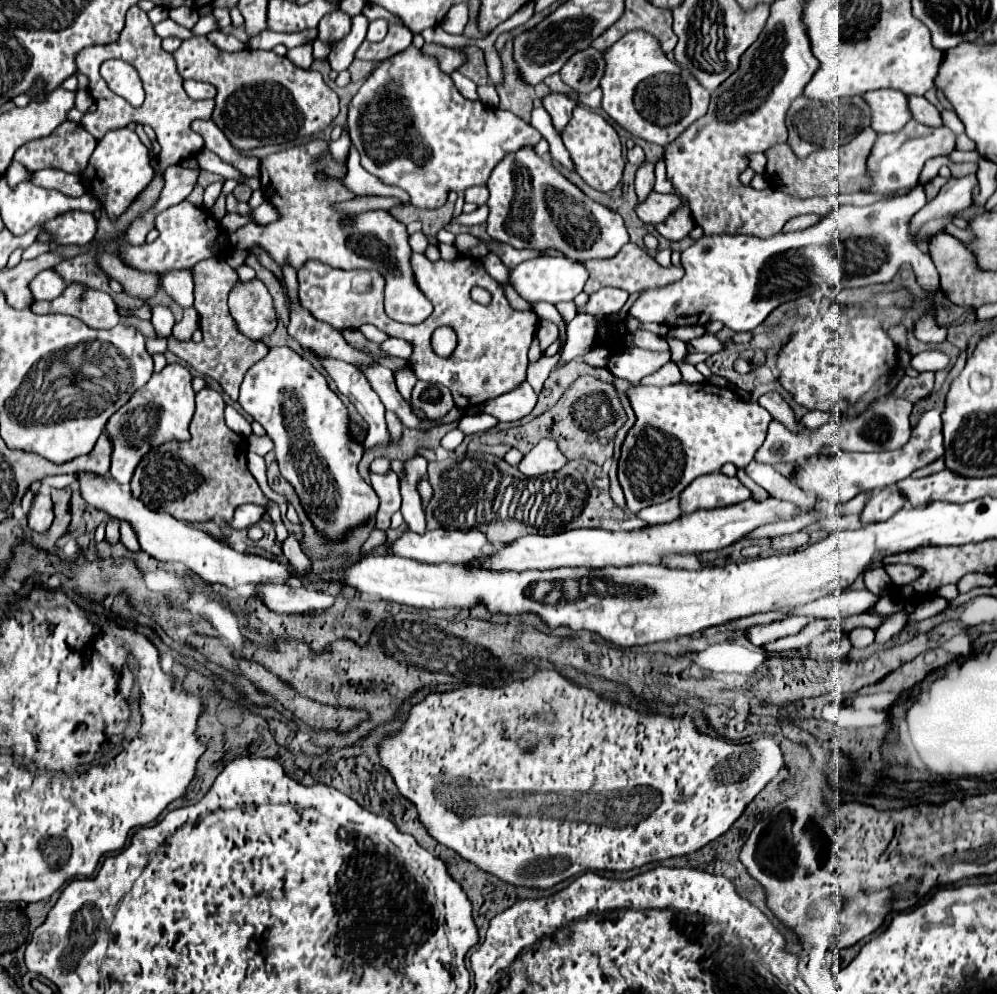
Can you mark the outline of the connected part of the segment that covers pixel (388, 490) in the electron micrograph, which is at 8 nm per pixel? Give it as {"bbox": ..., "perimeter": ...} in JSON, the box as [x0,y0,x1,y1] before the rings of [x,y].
{"bbox":[371,471,401,531],"perimeter":[[[393,471],[385,475],[371,473],[371,485],[379,497],[379,511],[377,511],[377,523],[375,527],[385,531],[389,529],[389,519],[395,511],[401,507],[401,493],[399,493],[399,479]]]}

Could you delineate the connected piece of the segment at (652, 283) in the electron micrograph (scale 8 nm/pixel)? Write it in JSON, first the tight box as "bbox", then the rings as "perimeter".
{"bbox":[585,243,683,293],"perimeter":[[[627,243],[617,257],[605,259],[605,261],[585,261],[585,269],[589,271],[589,281],[585,285],[585,293],[595,293],[601,287],[617,287],[627,293],[639,293],[651,287],[663,287],[667,283],[675,283],[683,277],[683,267],[661,267],[653,257],[647,255],[645,249],[637,247],[635,243]]]}

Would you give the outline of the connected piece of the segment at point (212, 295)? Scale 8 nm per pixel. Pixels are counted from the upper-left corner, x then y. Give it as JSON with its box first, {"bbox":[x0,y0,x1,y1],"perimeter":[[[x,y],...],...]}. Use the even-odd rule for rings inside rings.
{"bbox":[167,259,269,401],"perimeter":[[[225,259],[201,261],[201,265],[195,265],[193,269],[197,269],[195,309],[201,317],[199,325],[203,331],[203,339],[199,343],[193,343],[193,341],[179,341],[173,335],[169,335],[167,337],[169,349],[177,357],[181,357],[187,365],[191,365],[195,371],[215,379],[223,387],[223,391],[233,401],[237,401],[239,385],[241,385],[247,369],[253,367],[257,361],[261,361],[269,349],[263,341],[249,341],[249,339],[241,337],[241,333],[237,333],[237,329],[233,329],[233,321],[231,321],[229,309],[227,309],[227,295],[229,295],[229,289],[233,287],[233,281],[239,279],[235,269],[229,267],[229,263]]]}

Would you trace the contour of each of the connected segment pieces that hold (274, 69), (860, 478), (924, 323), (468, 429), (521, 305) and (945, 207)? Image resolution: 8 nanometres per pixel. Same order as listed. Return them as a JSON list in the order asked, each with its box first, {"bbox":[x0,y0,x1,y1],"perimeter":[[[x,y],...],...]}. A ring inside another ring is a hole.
[{"bbox":[173,35,339,151],"perimeter":[[[197,35],[193,39],[183,41],[183,45],[173,53],[177,61],[177,69],[185,79],[205,81],[217,87],[217,109],[213,113],[213,121],[221,131],[227,133],[227,137],[233,141],[233,145],[241,151],[251,151],[255,147],[263,145],[275,145],[275,143],[287,143],[297,137],[309,137],[315,133],[321,133],[327,129],[327,125],[337,117],[339,113],[339,99],[335,91],[323,81],[319,71],[311,69],[297,69],[287,57],[279,57],[273,51],[221,51],[217,49],[205,35]]]},{"bbox":[793,411,945,503],"perimeter":[[[927,411],[921,415],[919,423],[915,425],[911,439],[895,451],[881,451],[881,453],[843,453],[841,457],[823,457],[823,455],[813,455],[807,457],[805,463],[797,469],[793,483],[799,485],[805,491],[817,493],[821,499],[827,499],[829,495],[835,493],[837,503],[847,503],[855,495],[863,491],[875,491],[883,489],[889,485],[895,485],[897,481],[909,477],[915,469],[921,469],[939,457],[943,457],[945,447],[943,447],[943,433],[941,433],[941,417],[939,411]]]},{"bbox":[913,315,945,343],"perimeter":[[[921,315],[915,323],[913,323],[913,335],[915,335],[915,339],[917,341],[921,341],[921,343],[941,343],[941,341],[945,341],[945,329],[943,327],[939,327],[937,323],[935,323],[935,319],[933,317],[929,317],[929,315]]]},{"bbox":[459,413,497,435],"perimeter":[[[479,413],[479,415],[465,415],[461,421],[459,421],[459,429],[463,429],[467,435],[471,433],[483,433],[483,431],[489,431],[497,425],[497,417],[491,417],[487,413]]]},{"bbox":[503,285,531,311],"perimeter":[[[503,285],[507,297],[509,297],[509,303],[515,307],[515,309],[529,309],[531,311],[531,305],[527,301],[521,299],[521,295],[515,291],[515,289],[509,289],[509,285]]]},{"bbox":[911,175,977,235],"perimeter":[[[967,175],[961,179],[949,179],[939,195],[929,201],[919,213],[913,215],[911,219],[911,235],[915,235],[915,231],[927,223],[929,219],[941,219],[941,217],[951,217],[957,215],[961,209],[969,207],[973,201],[973,189],[977,185],[977,177],[975,175]]]}]

